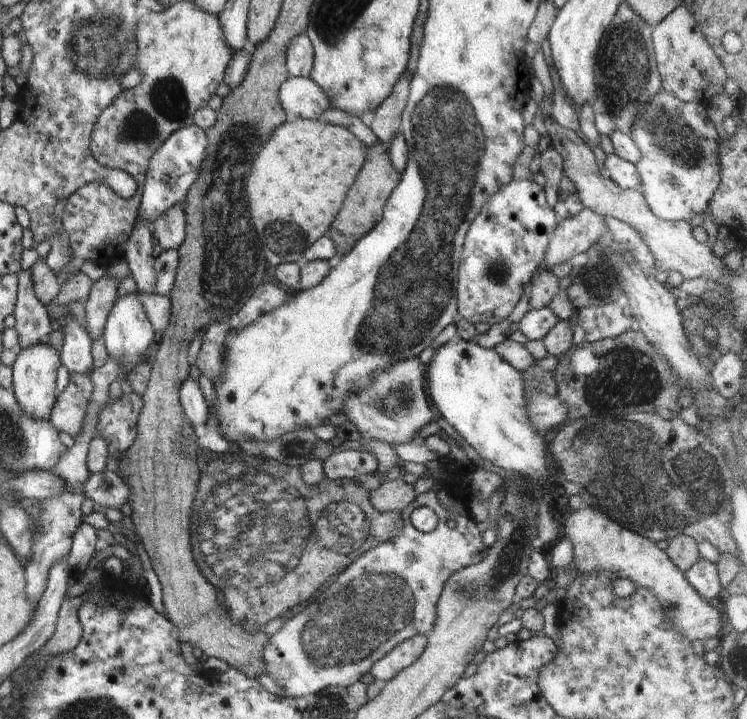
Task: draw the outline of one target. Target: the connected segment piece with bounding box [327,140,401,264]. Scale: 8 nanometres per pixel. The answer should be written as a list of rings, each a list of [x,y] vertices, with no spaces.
[[[376,140],[375,144],[368,149],[366,163],[360,170],[356,181],[346,192],[342,207],[328,230],[327,236],[332,240],[335,247],[335,256],[332,258],[333,264],[342,261],[352,251],[352,248],[375,228],[383,216],[383,209],[388,198],[398,187],[400,180],[401,175],[392,169],[388,146]]]

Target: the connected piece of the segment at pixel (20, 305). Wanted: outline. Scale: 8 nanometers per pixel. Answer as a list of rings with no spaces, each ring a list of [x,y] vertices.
[[[21,269],[17,273],[17,300],[12,316],[20,349],[46,342],[51,333],[50,316],[46,306],[35,296],[31,270]]]

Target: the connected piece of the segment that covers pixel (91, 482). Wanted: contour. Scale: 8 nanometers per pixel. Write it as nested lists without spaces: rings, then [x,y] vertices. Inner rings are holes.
[[[104,470],[102,473],[92,473],[83,487],[85,498],[96,503],[99,510],[108,508],[119,509],[128,502],[131,489],[119,476],[118,472]]]

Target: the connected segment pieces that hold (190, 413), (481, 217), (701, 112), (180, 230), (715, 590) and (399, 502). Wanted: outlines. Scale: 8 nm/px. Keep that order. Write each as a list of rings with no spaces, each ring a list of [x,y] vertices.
[[[189,377],[182,383],[179,400],[183,416],[190,422],[194,430],[201,434],[204,431],[210,414],[208,411],[209,407],[203,398],[199,382]]]
[[[514,179],[508,182],[504,187],[501,187],[499,191],[495,193],[481,208],[476,217],[472,220],[471,226],[465,235],[463,243],[459,270],[457,275],[457,286],[456,286],[456,302],[457,302],[457,313],[462,316],[462,319],[476,325],[476,324],[489,324],[490,327],[507,320],[515,306],[518,304],[522,295],[524,294],[526,284],[531,282],[535,272],[538,270],[542,260],[545,260],[546,250],[549,244],[549,236],[556,229],[560,220],[556,216],[555,211],[549,207],[545,198],[545,192],[541,186],[536,182],[529,179]]]
[[[661,89],[636,116],[631,138],[641,153],[640,161],[635,166],[641,179],[641,192],[652,213],[671,222],[694,223],[702,217],[708,211],[721,180],[719,135],[708,118],[706,107],[700,103],[684,103]]]
[[[184,202],[170,207],[153,221],[152,231],[158,251],[178,249],[185,238],[186,218],[183,212]]]
[[[698,558],[698,561],[684,572],[685,580],[702,596],[702,599],[724,596],[724,588],[719,582],[717,567],[711,561]]]
[[[402,476],[396,480],[382,478],[381,486],[369,492],[371,504],[374,506],[374,509],[378,511],[400,513],[404,511],[404,508],[408,507],[408,504],[411,504],[417,498],[414,487],[414,485],[404,482]]]

